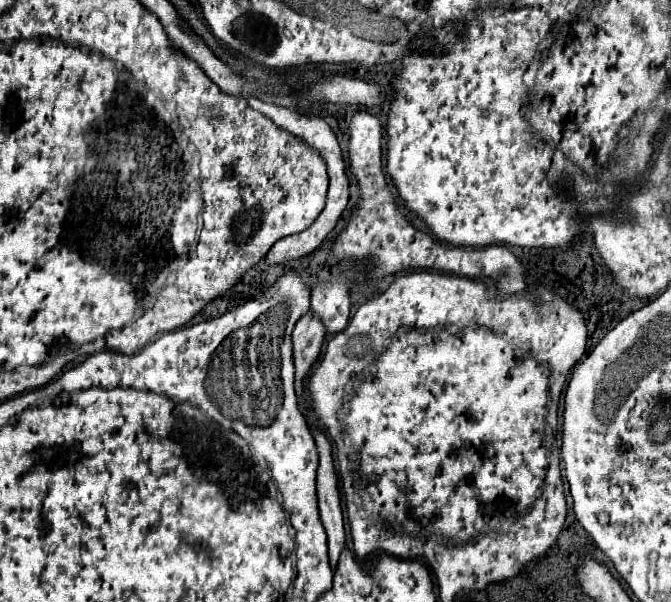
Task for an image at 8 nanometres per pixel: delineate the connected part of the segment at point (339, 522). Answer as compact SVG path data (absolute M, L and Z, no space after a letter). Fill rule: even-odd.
M311 430L315 442L317 442L317 454L319 454L319 470L317 470L317 498L319 498L319 512L323 528L329 536L329 560L331 566L337 566L343 542L345 542L345 530L343 530L343 514L341 514L341 498L337 488L337 472L331 456L331 444L327 436L319 430Z

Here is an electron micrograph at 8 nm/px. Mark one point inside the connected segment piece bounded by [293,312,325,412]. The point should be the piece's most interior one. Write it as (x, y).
(308, 335)

